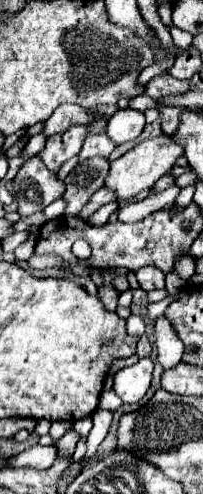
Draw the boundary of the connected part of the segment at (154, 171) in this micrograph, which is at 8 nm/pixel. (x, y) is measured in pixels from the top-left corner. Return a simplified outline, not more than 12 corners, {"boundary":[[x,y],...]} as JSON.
{"boundary":[[169,136],[139,142],[111,162],[117,200],[149,190],[183,148]]}

